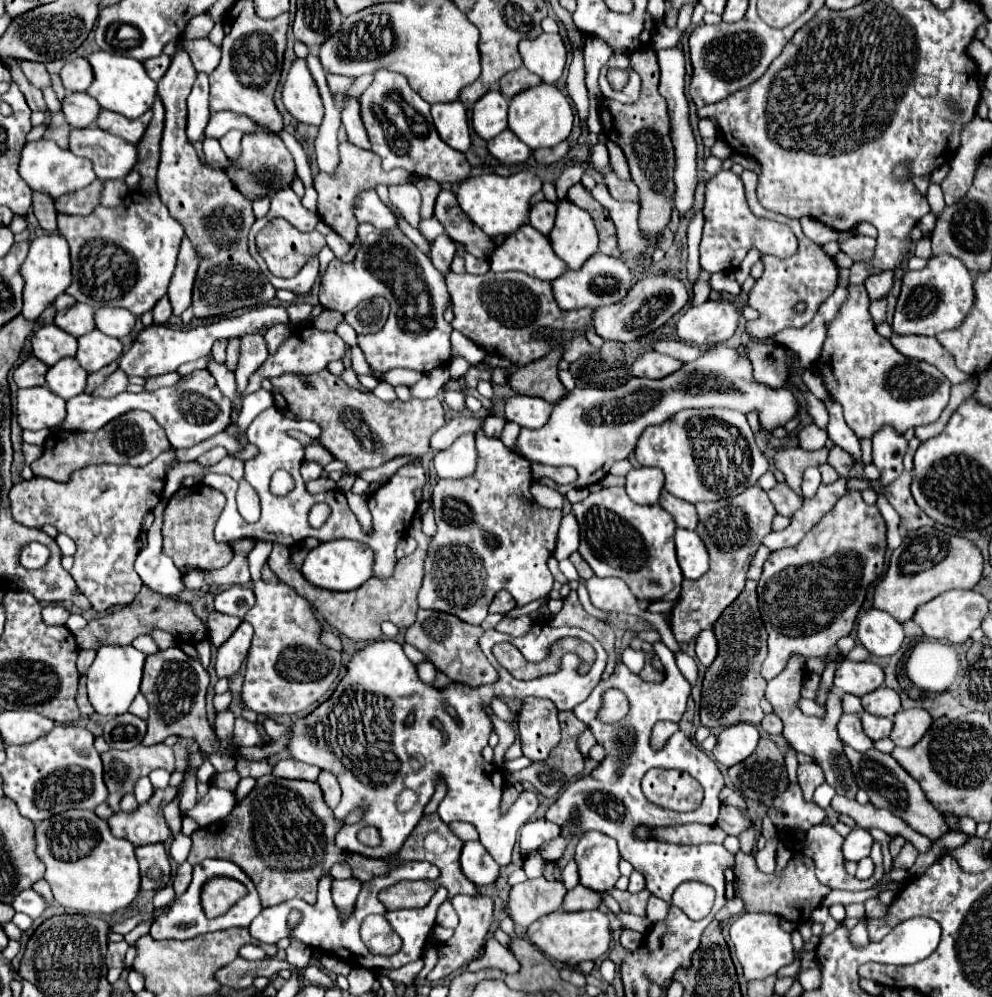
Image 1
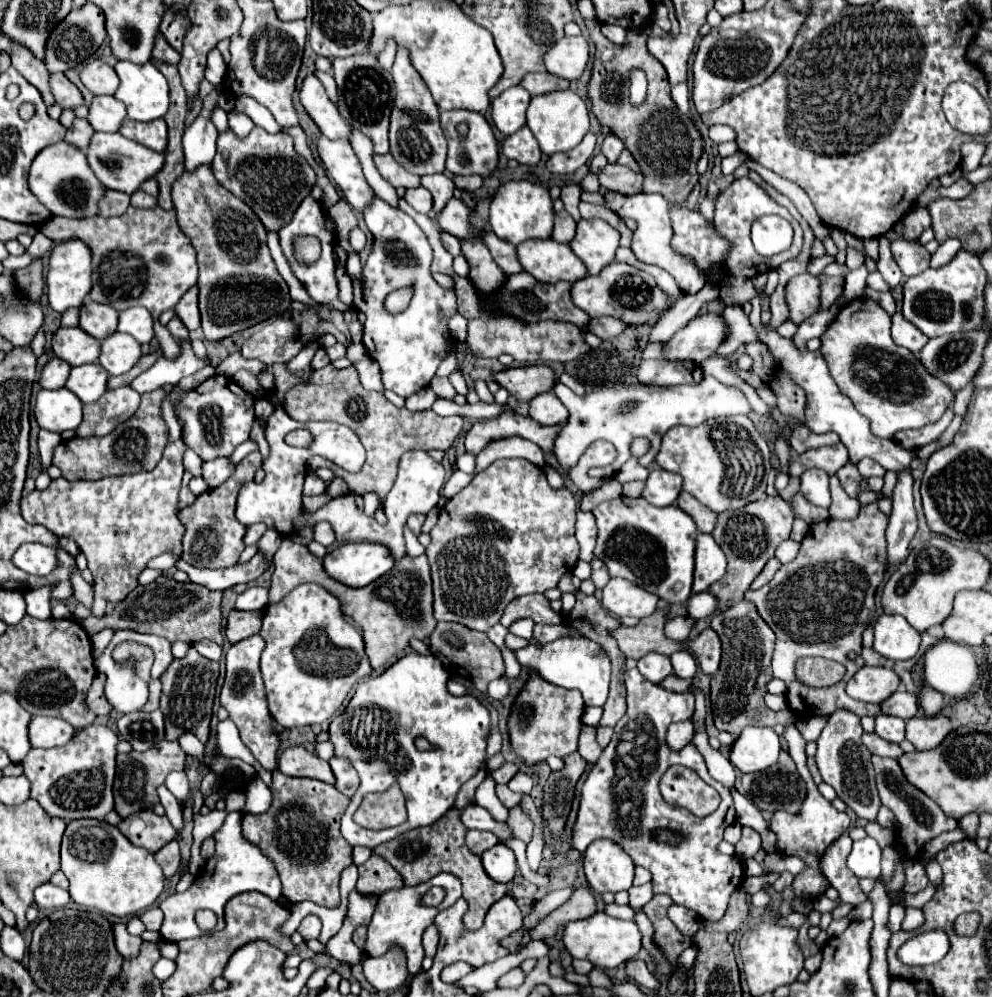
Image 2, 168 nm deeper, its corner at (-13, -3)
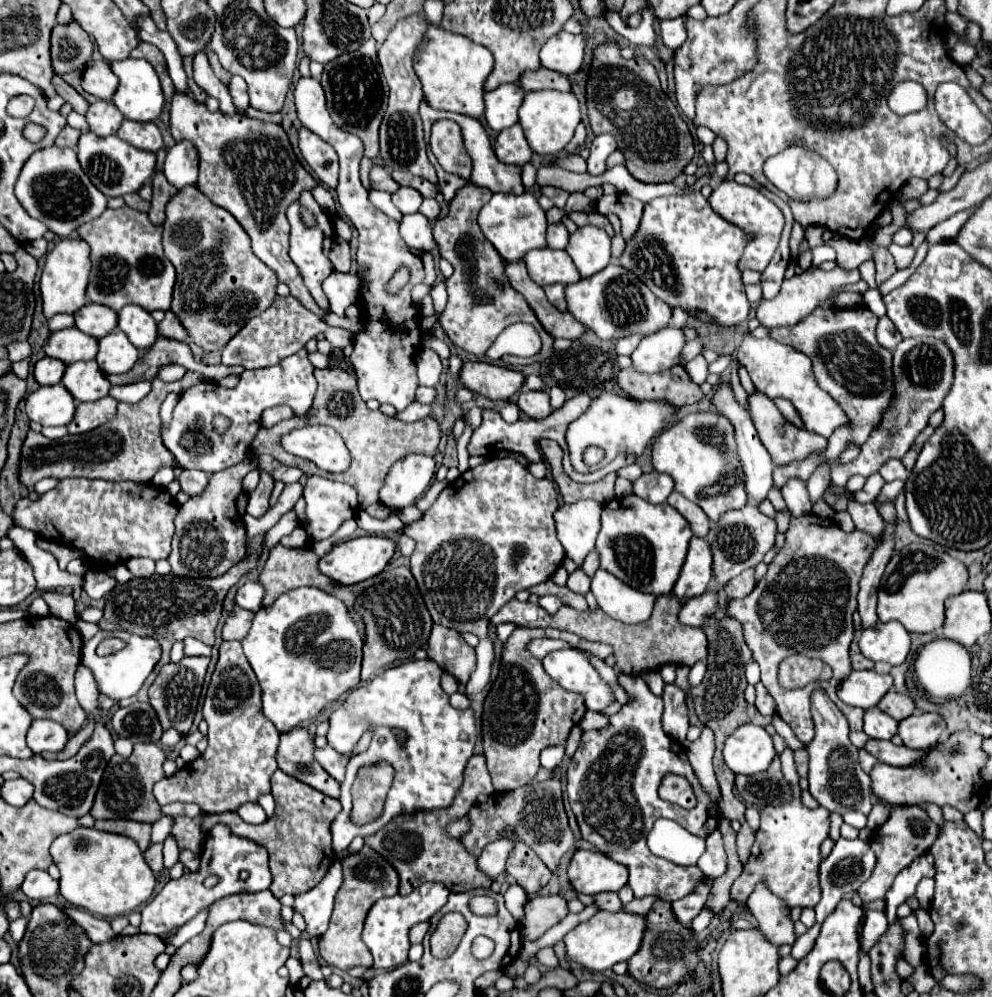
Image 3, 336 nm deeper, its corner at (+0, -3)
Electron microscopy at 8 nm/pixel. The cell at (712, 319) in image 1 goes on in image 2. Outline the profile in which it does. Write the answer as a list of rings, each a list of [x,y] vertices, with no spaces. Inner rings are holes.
[[[702,314],[690,320],[682,330],[678,330],[668,342],[664,342],[666,360],[692,360],[704,362],[716,354],[716,348],[722,344],[726,334],[726,324],[720,314]]]

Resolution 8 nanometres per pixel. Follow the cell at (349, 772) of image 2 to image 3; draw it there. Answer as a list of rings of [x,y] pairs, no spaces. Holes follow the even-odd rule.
[[[325,746],[323,750],[315,750],[315,760],[323,766],[323,770],[335,778],[337,782],[345,780],[345,766],[347,766],[347,758],[337,754],[333,748]]]

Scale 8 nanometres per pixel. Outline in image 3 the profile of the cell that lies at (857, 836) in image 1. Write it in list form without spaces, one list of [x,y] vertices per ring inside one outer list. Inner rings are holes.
[[[839,838],[831,850],[831,854],[821,862],[821,872],[819,872],[819,882],[821,882],[821,892],[823,892],[823,898],[821,902],[815,906],[815,922],[817,924],[823,924],[825,918],[835,910],[835,906],[839,904],[839,900],[845,896],[845,894],[851,894],[855,892],[873,872],[875,868],[875,854],[873,850],[869,848],[867,842],[863,840],[845,840],[845,838]]]

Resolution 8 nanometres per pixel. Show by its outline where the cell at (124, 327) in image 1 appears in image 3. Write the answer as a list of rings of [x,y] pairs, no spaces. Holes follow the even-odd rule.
[[[127,304],[119,310],[117,328],[127,334],[129,342],[135,348],[149,348],[157,338],[157,324],[147,310],[141,310],[137,304]]]

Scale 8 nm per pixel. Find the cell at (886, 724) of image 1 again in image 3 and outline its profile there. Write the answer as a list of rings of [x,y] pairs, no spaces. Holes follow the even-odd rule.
[[[869,708],[865,712],[865,734],[869,738],[877,740],[891,740],[897,732],[897,720],[893,720],[889,714],[881,712],[879,708]]]

